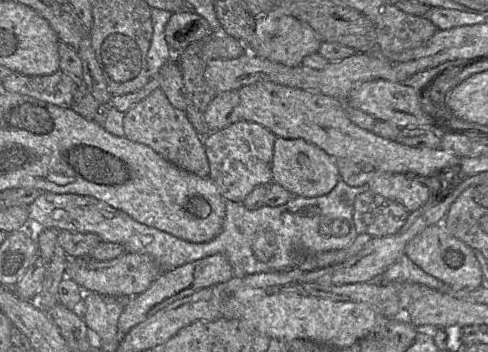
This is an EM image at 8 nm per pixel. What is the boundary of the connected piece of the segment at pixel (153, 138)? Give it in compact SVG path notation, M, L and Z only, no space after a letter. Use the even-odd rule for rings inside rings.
M161 88L155 89L124 113L123 129L127 139L150 147L173 165L201 178L209 177L203 138L195 131L185 111L174 108Z

